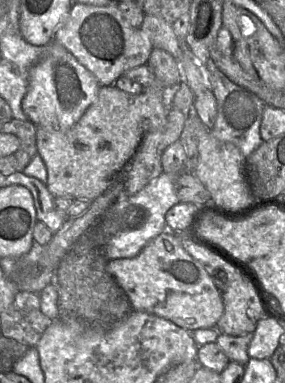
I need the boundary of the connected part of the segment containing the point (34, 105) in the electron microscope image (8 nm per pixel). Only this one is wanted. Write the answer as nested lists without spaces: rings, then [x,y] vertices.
[[[51,41],[43,57],[29,71],[29,85],[21,107],[27,119],[50,131],[75,124],[93,103],[100,88],[97,78],[61,44]]]

